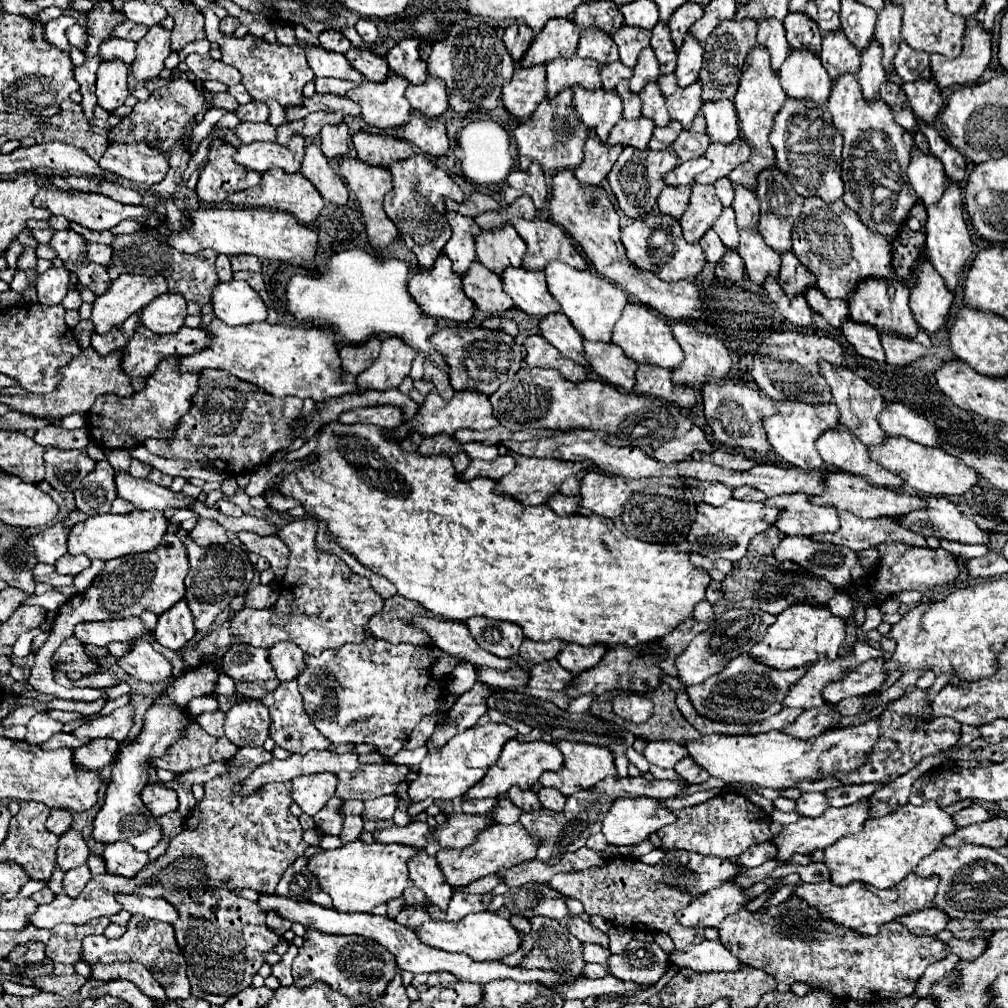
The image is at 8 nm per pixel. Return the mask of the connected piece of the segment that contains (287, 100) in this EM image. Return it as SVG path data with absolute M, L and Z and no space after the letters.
M204 8L202 14L205 18L204 29L206 38L210 42L220 44L220 52L222 52L222 62L234 66L240 74L242 74L242 84L246 86L246 90L250 92L250 96L254 100L276 100L282 106L290 106L290 104L300 104L302 102L302 88L306 82L314 80L314 74L310 72L310 66L306 62L304 56L304 48L294 44L294 46L284 46L280 42L268 44L262 38L254 38L252 34L244 36L244 38L232 38L232 36L224 36L219 30L220 19L214 10Z

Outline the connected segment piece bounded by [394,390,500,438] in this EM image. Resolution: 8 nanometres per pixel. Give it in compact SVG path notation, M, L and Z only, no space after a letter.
M432 390L426 396L426 402L420 406L418 416L412 422L404 422L404 426L394 430L396 438L408 436L410 430L420 432L422 436L436 436L436 434L454 434L460 428L470 428L470 430L488 430L496 428L500 422L492 416L492 404L490 398L480 394L480 392L456 392L452 400L444 400L438 396L436 390Z

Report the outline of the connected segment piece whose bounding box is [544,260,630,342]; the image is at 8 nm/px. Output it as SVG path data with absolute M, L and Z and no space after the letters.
M552 260L546 268L546 282L550 294L558 300L560 310L570 318L574 328L586 338L586 340L600 340L600 342L610 342L610 334L618 318L622 316L622 308L630 300L628 294L612 284L610 280L590 272L590 270L576 270L560 260Z

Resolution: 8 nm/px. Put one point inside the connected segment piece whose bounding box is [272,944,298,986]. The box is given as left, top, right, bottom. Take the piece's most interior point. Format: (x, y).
(281, 970)

